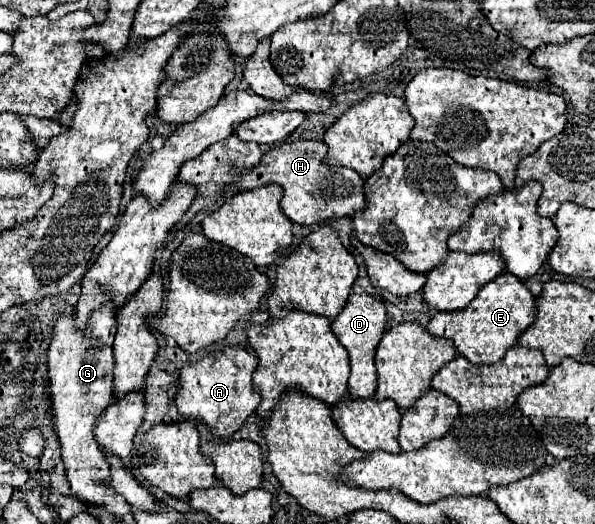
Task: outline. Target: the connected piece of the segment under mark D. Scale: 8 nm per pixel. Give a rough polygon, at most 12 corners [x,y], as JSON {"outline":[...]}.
{"outline":[[351,293],[331,329],[349,353],[349,397],[373,397],[385,305]]}

